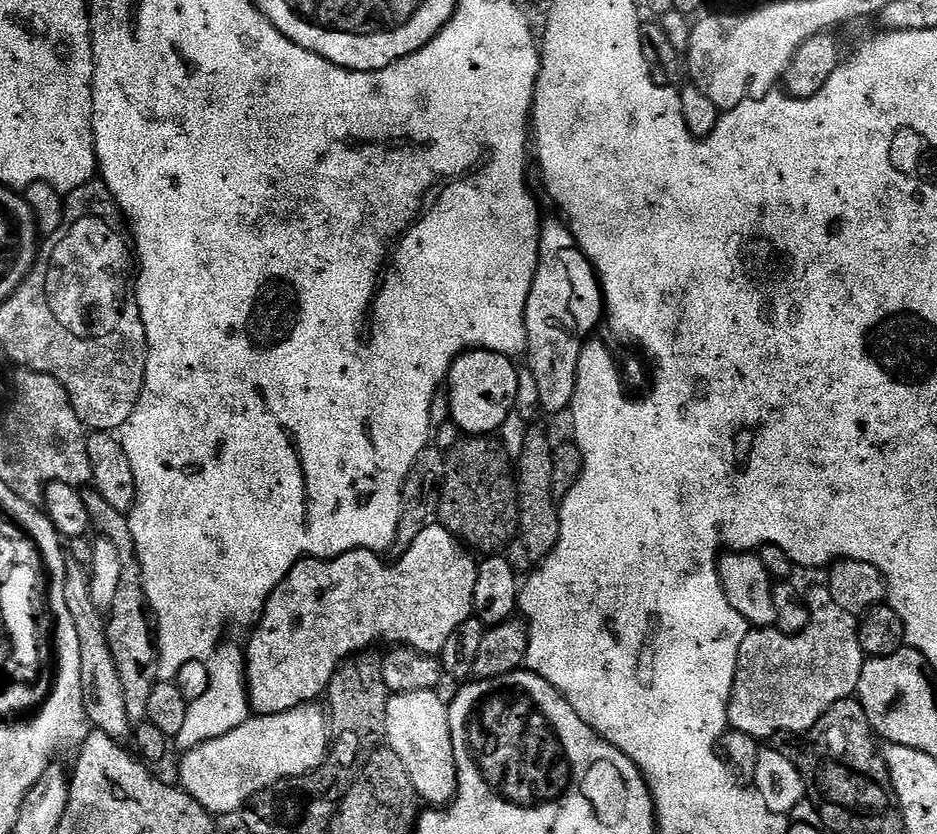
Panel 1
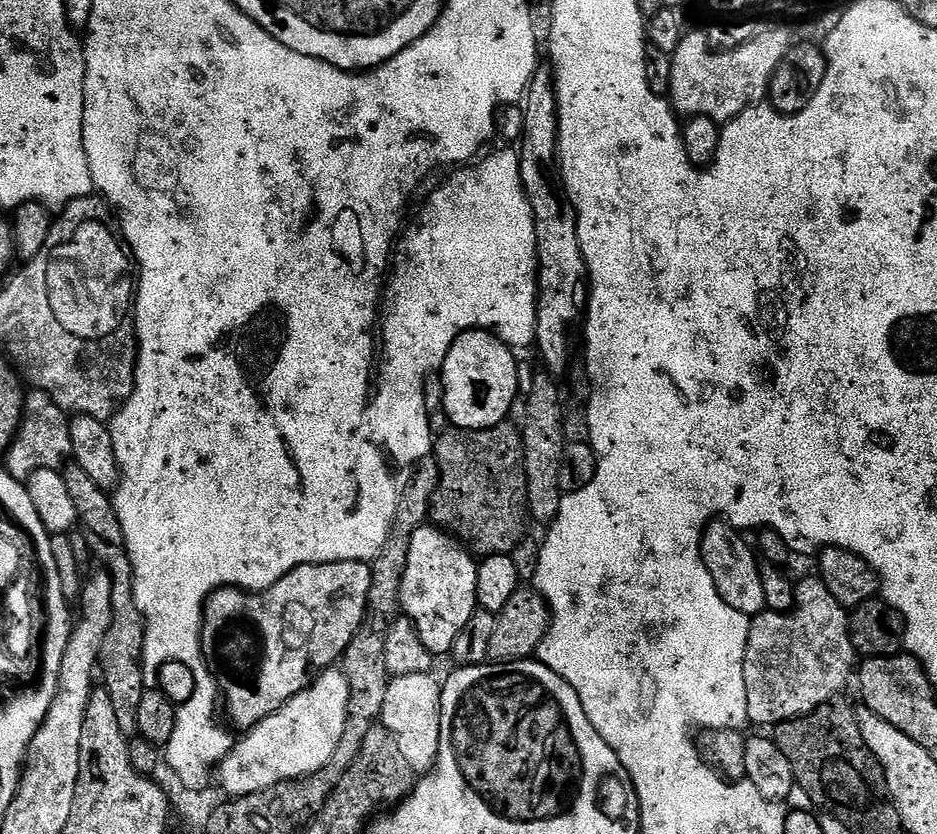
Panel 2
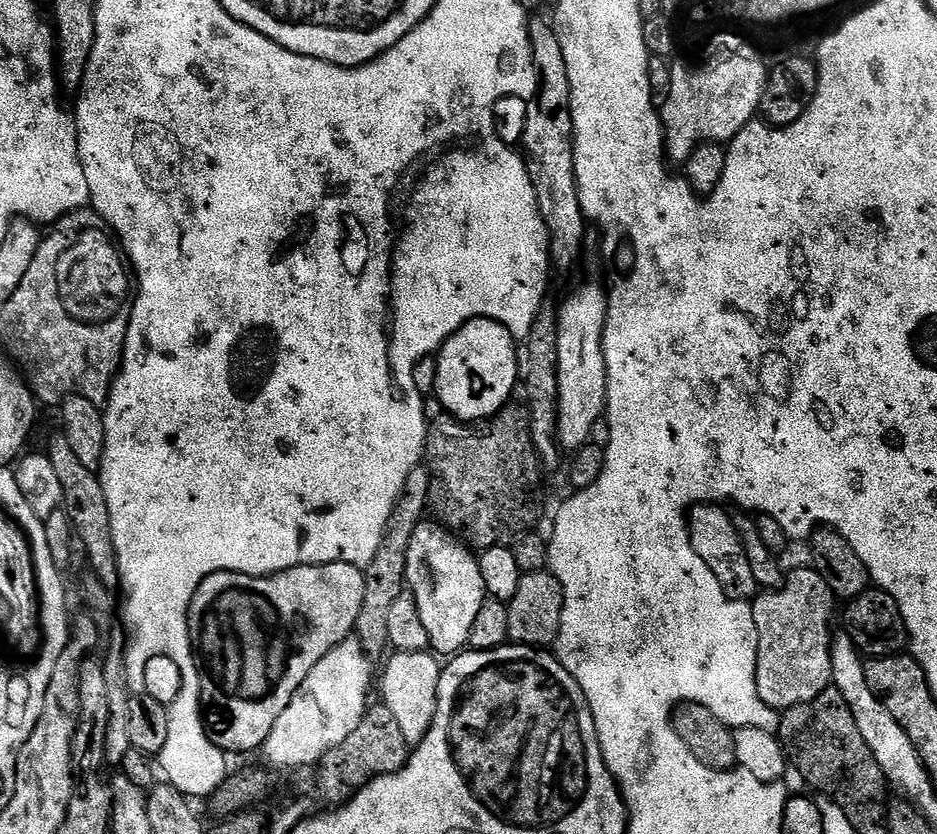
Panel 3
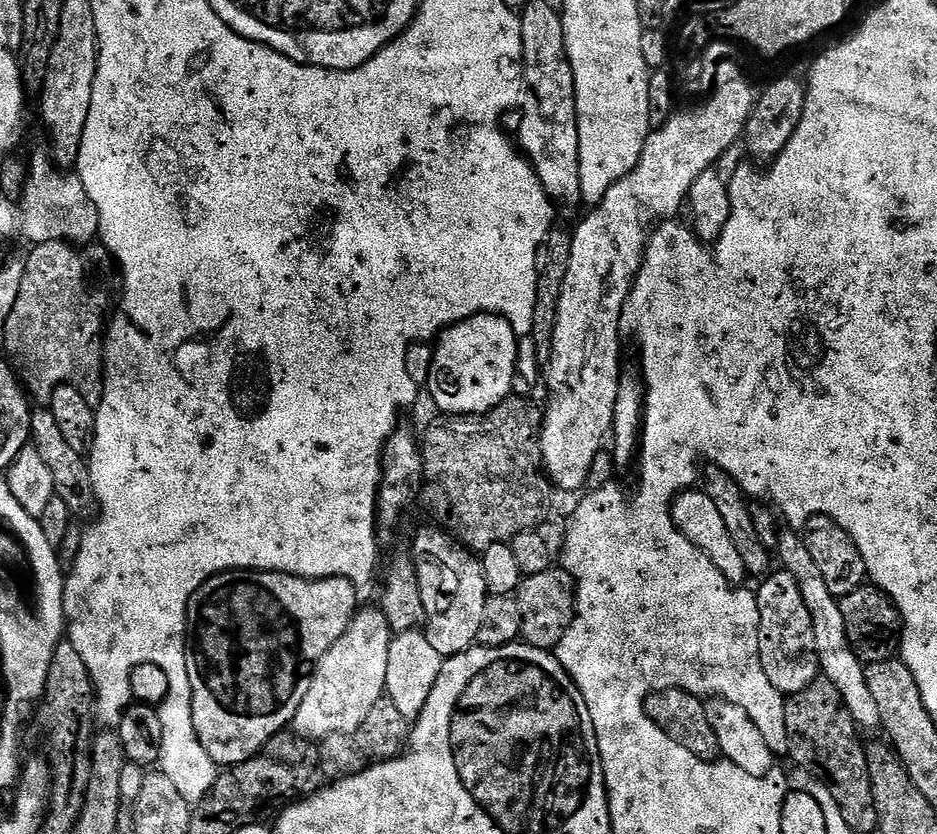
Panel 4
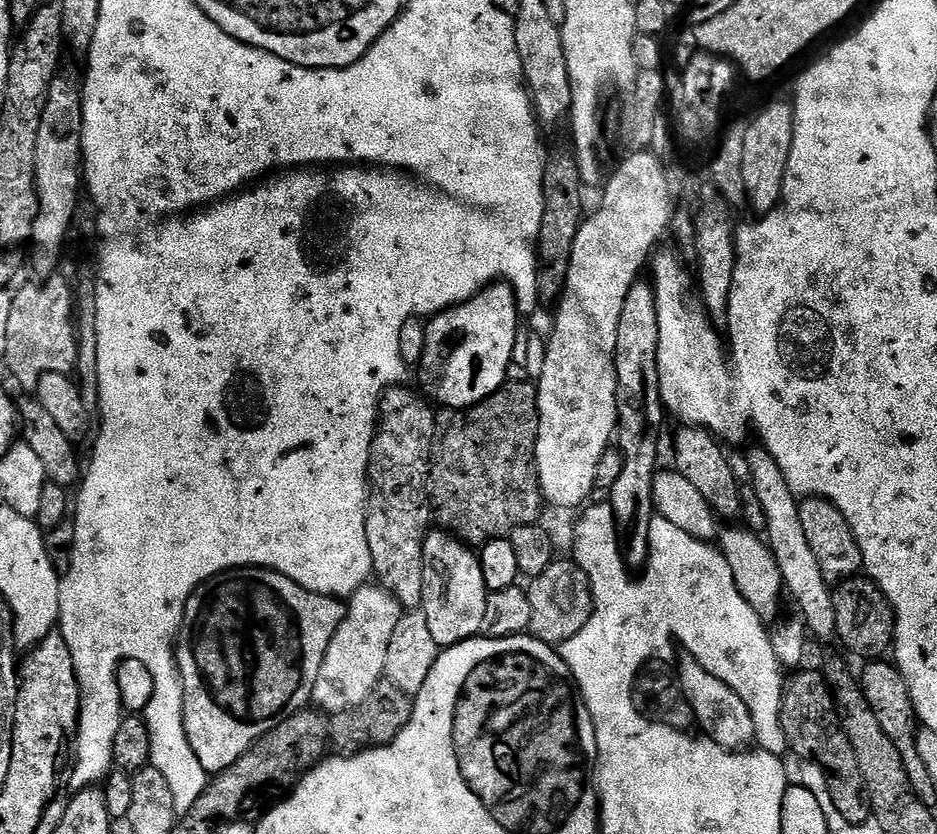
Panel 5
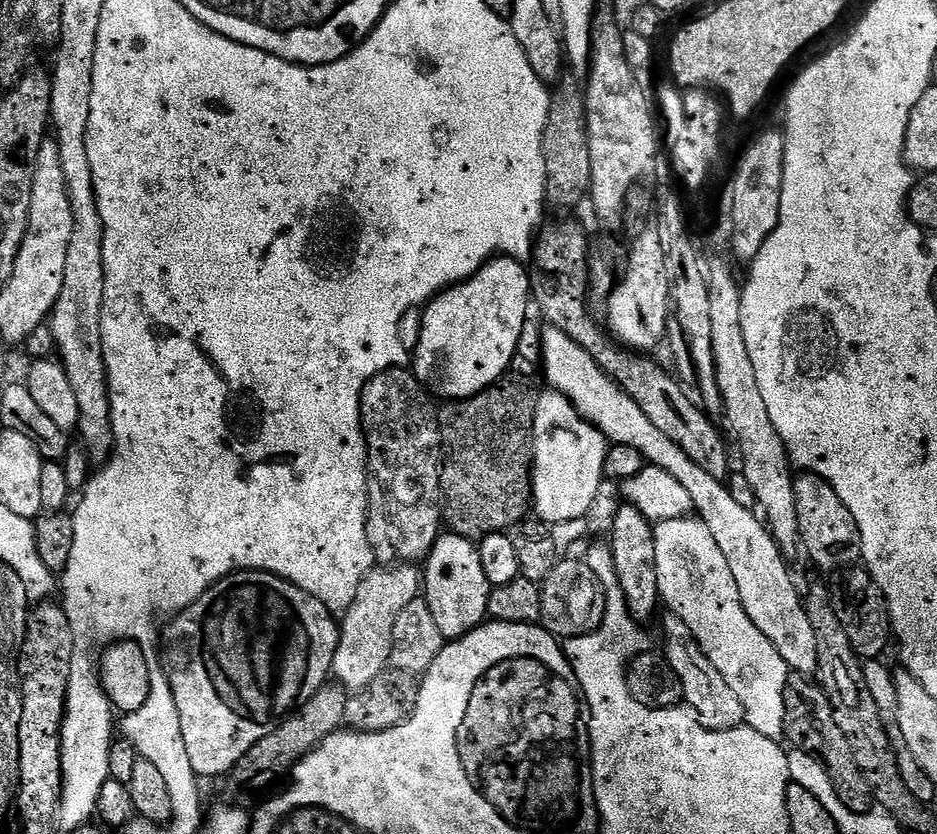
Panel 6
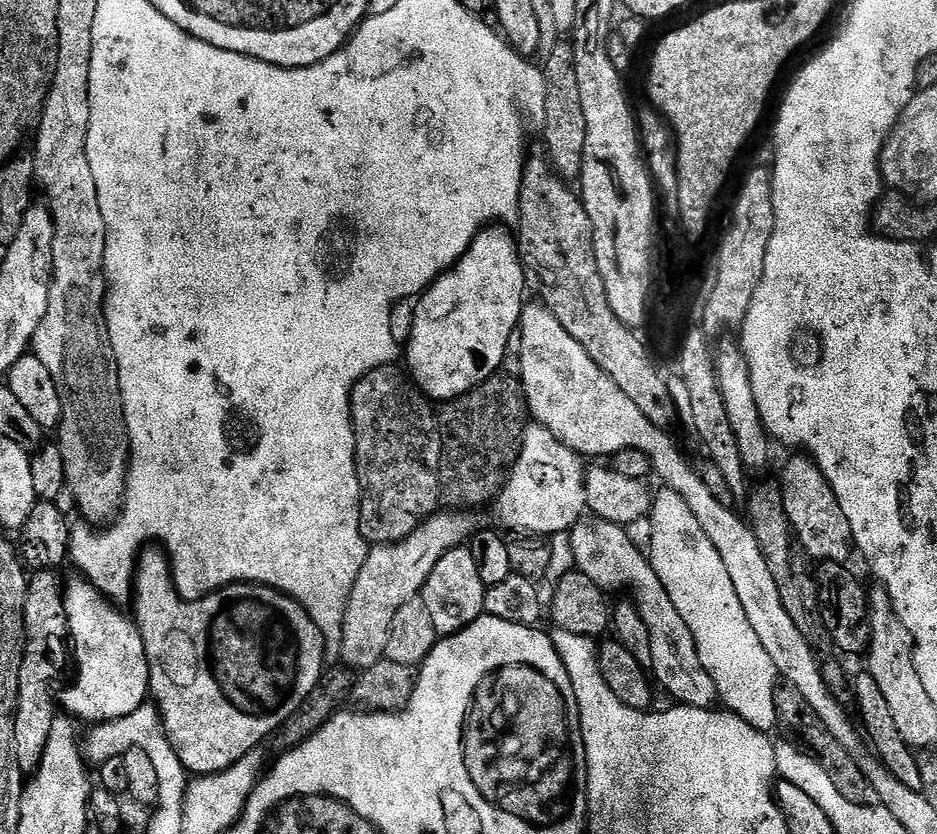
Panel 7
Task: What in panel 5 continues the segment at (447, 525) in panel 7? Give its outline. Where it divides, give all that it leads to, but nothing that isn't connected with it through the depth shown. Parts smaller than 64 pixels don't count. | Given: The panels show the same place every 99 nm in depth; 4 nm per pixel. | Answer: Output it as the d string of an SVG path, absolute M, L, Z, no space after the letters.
M365 586L352 593L346 604L342 626L334 634L330 646L326 650L326 658L322 662L322 670L318 670L318 682L314 682L312 700L317 709L328 714L348 712L358 707L381 683L386 666L386 650L390 650L390 638L398 626L402 615L400 603L388 591L379 586Z

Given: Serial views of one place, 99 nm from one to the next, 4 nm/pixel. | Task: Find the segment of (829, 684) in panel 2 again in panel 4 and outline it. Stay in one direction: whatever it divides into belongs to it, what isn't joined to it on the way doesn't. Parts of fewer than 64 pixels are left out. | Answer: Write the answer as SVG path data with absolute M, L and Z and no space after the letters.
M776 570L763 577L759 584L754 610L758 614L758 654L762 670L766 670L766 678L770 678L774 690L790 697L806 690L821 675L818 650L814 646L814 621L810 619L810 610L806 610L806 601L802 599L794 574Z

